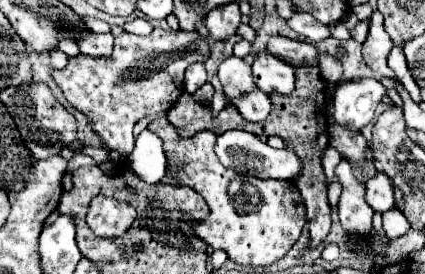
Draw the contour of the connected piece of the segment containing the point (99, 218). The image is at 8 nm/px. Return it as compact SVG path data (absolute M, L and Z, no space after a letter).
M99 194L89 204L87 226L97 236L119 236L133 224L135 216L135 208L129 204Z

